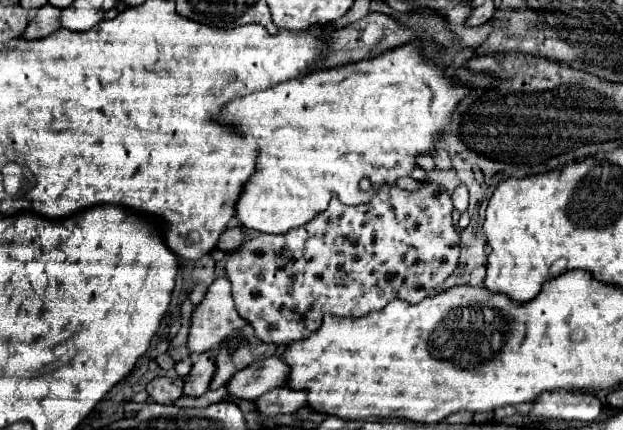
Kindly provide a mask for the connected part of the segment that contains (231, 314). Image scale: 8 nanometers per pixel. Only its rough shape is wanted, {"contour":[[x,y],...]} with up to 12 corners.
{"contour":[[215,279],[193,311],[187,347],[215,351],[249,321],[233,303],[231,281]]}

